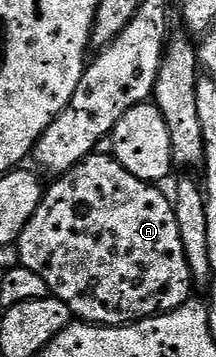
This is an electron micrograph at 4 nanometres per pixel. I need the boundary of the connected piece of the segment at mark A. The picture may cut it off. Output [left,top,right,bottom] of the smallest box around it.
[16,153,191,327]

